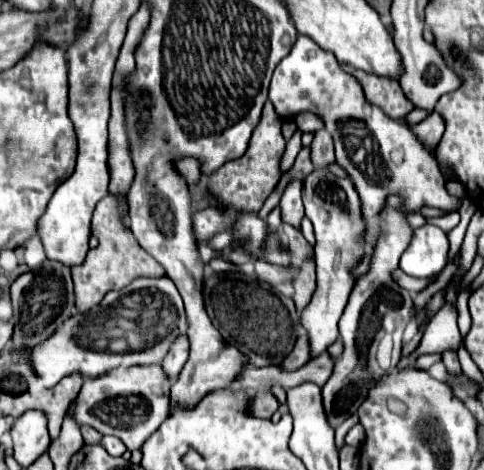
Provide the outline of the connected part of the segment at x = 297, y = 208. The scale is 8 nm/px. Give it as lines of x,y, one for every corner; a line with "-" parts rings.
293,181
283,197
281,197
281,219
293,227
299,229
299,223
303,219
303,203
301,203
301,181

